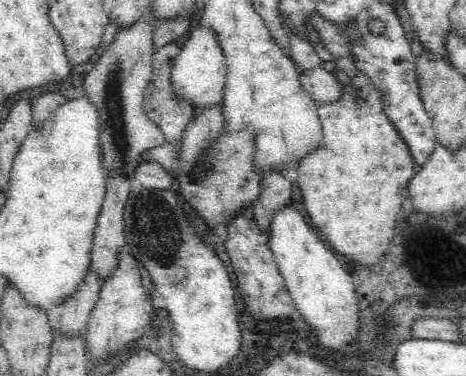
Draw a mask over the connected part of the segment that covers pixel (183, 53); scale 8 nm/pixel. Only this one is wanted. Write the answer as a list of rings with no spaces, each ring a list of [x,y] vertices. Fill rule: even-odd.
[[[200,24],[191,32],[191,36],[185,40],[179,54],[173,59],[171,82],[174,88],[185,96],[186,100],[190,100],[193,107],[216,104],[223,98],[226,74],[226,60],[218,33],[214,28],[207,28],[206,25]]]

